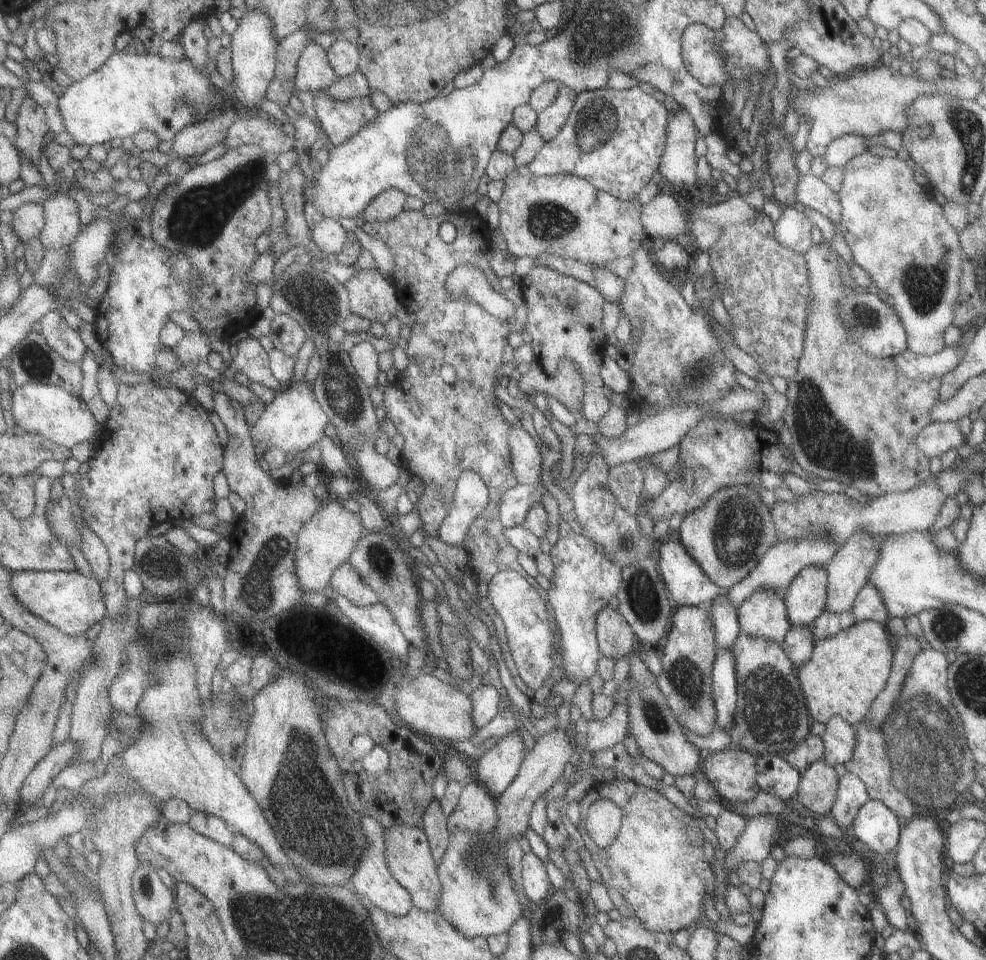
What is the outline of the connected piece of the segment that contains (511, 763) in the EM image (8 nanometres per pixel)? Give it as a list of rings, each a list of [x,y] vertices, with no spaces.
[[[518,726],[517,730],[498,739],[493,748],[489,750],[486,749],[485,753],[482,753],[482,755],[477,758],[476,766],[473,768],[474,779],[482,783],[494,798],[500,797],[511,786],[511,782],[518,776],[525,756],[526,750],[523,745],[523,739],[519,735]]]

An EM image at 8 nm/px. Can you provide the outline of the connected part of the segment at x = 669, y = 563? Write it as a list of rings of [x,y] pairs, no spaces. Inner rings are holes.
[[[666,538],[660,546],[660,576],[669,592],[669,598],[674,607],[684,605],[704,606],[710,604],[720,593],[724,592],[716,583],[709,580],[708,575],[700,568],[700,565],[693,560],[686,550],[686,547],[679,540]]]

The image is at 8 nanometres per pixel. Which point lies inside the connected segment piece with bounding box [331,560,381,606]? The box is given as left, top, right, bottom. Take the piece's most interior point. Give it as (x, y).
(347, 580)

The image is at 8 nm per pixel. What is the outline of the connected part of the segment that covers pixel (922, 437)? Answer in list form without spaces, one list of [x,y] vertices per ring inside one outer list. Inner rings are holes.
[[[932,421],[915,438],[916,446],[930,458],[940,457],[951,448],[957,449],[964,441],[965,437],[954,421]]]

